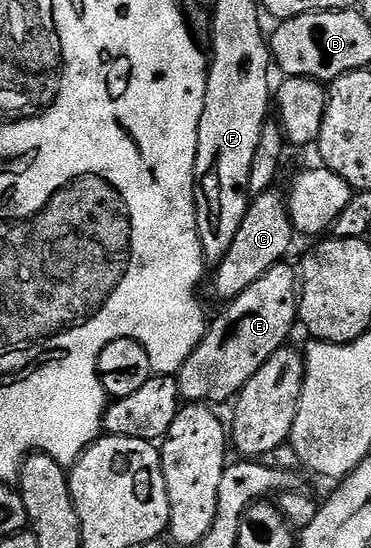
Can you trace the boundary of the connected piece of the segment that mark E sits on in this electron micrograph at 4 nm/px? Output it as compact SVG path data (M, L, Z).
M289 263L275 265L257 282L227 304L227 309L218 316L205 330L198 348L190 355L176 375L181 396L190 403L219 405L226 400L233 400L240 389L253 377L254 372L261 369L262 364L270 359L274 351L283 348L294 325L299 318L299 276L295 266Z

